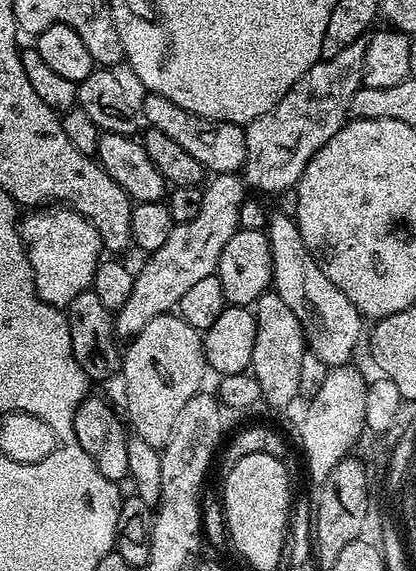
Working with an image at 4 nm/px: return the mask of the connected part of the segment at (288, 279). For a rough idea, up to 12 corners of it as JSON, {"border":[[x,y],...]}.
{"border":[[296,219],[267,225],[272,291],[312,355],[350,363],[363,317],[323,274]]}

